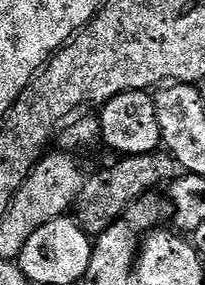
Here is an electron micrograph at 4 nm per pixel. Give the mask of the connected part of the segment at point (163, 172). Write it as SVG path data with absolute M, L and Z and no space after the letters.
M158 150L143 156L120 157L115 164L91 174L80 190L73 209L74 221L79 223L85 234L96 238L110 227L110 224L122 217L127 207L147 193L158 189L159 184L171 182L180 175L181 169L177 161L168 151Z

